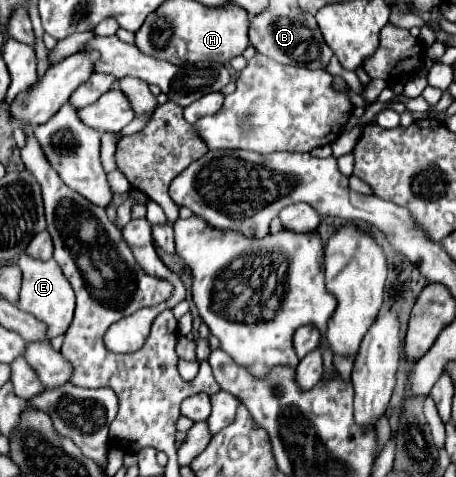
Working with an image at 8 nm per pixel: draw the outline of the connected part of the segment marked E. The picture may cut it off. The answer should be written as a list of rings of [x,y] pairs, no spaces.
[[[21,255],[19,267],[23,271],[23,285],[21,285],[17,307],[25,309],[27,313],[35,315],[39,321],[43,321],[47,325],[47,339],[53,339],[53,337],[65,333],[73,319],[75,293],[73,293],[69,281],[65,279],[65,275],[61,273],[61,267],[57,265],[57,261],[53,261],[53,259],[41,261],[41,259],[35,259],[29,255]]]

